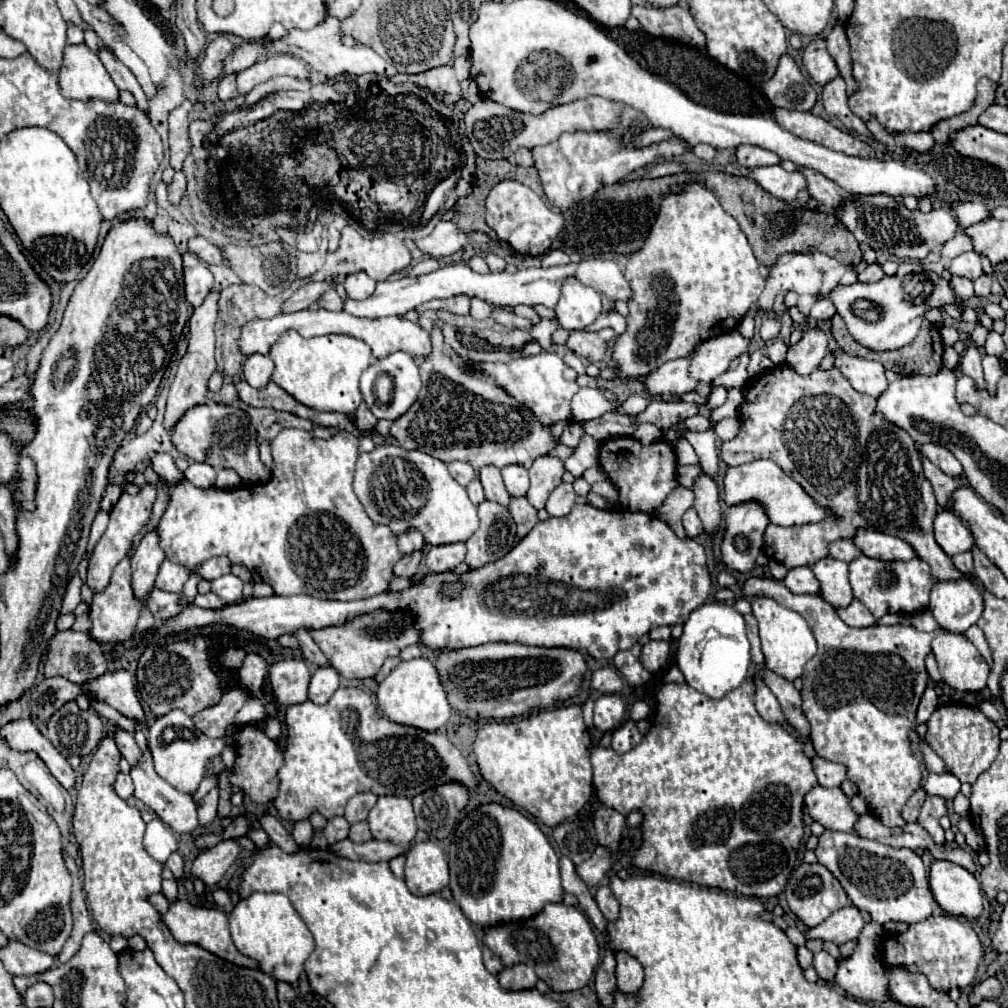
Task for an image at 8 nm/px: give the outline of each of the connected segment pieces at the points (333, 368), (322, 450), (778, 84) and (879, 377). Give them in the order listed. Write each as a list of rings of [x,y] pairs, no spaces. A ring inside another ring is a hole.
[[[288,331],[270,347],[268,355],[276,363],[274,383],[302,405],[318,411],[352,415],[362,403],[358,381],[372,359],[372,353],[364,341],[348,335],[322,335],[306,339],[296,331]]]
[[[282,429],[278,433],[278,437],[272,441],[272,455],[274,455],[274,475],[268,483],[264,485],[242,485],[238,489],[232,491],[224,491],[218,487],[208,487],[208,489],[200,489],[194,487],[188,479],[180,479],[176,483],[168,483],[162,479],[162,485],[168,487],[168,507],[162,515],[162,519],[158,521],[158,537],[160,537],[160,547],[164,549],[166,557],[172,563],[184,565],[186,569],[192,569],[192,565],[198,565],[200,561],[206,561],[208,557],[228,557],[232,565],[244,565],[246,569],[250,569],[252,573],[258,573],[266,585],[270,585],[274,589],[276,595],[314,595],[320,599],[328,599],[328,601],[356,601],[356,599],[366,599],[366,597],[374,597],[380,595],[388,589],[388,581],[392,579],[392,571],[396,561],[400,561],[400,551],[396,547],[396,535],[382,523],[374,523],[368,513],[364,511],[364,507],[360,505],[358,497],[352,491],[352,477],[354,477],[354,469],[356,469],[356,457],[358,457],[358,437],[352,435],[350,431],[338,431],[332,439],[324,441],[314,437],[308,431],[302,429]]]
[[[788,53],[780,57],[774,77],[762,85],[762,91],[774,107],[810,111],[816,103],[814,87],[810,81],[806,81],[806,75]]]
[[[838,349],[836,367],[844,373],[844,377],[848,377],[850,385],[860,393],[866,393],[866,395],[878,399],[888,389],[888,379],[884,375],[884,367],[878,361],[852,357]]]

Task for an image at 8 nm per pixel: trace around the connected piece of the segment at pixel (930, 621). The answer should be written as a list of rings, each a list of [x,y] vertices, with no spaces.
[[[926,609],[926,611],[920,611],[920,613],[914,613],[914,615],[912,615],[912,625],[914,625],[918,631],[928,631],[928,633],[930,633],[930,631],[936,631],[936,629],[940,627],[928,609]]]

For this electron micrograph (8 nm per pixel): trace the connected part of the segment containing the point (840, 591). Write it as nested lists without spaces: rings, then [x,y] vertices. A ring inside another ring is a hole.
[[[826,557],[820,559],[812,571],[820,583],[820,595],[824,601],[836,609],[846,609],[852,603],[854,595],[848,581],[848,565],[844,561]]]

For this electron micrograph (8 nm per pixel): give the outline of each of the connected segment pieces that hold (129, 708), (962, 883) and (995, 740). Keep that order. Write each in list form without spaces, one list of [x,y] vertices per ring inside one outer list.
[[[124,669],[106,671],[104,675],[92,681],[86,681],[82,687],[90,695],[90,699],[104,701],[114,709],[118,709],[120,713],[124,713],[126,717],[132,717],[138,721],[144,719],[144,711],[142,711],[142,705],[138,703],[136,689],[128,671]]]
[[[932,863],[930,891],[936,903],[950,915],[976,919],[984,909],[984,897],[978,879],[956,863]]]
[[[940,705],[928,719],[928,731],[924,735],[924,741],[944,759],[950,773],[954,773],[962,783],[974,783],[976,777],[994,763],[1000,747],[998,735],[998,725],[988,719],[978,707]]]

